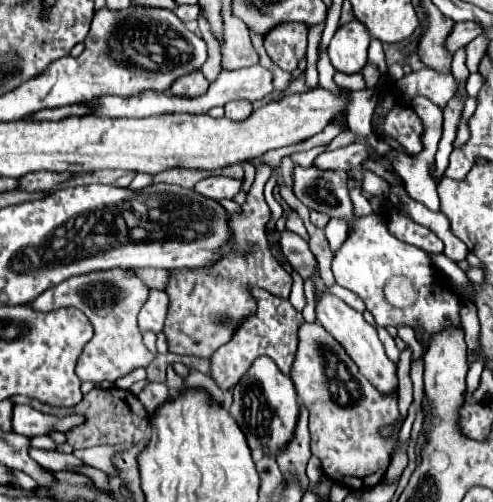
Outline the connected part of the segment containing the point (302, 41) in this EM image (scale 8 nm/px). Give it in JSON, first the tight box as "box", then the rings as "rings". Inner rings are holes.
{"box":[264,22,308,72],"rings":[[[282,22],[264,36],[264,48],[274,64],[286,72],[296,70],[308,46],[308,24]]]}

